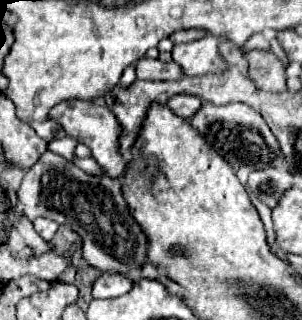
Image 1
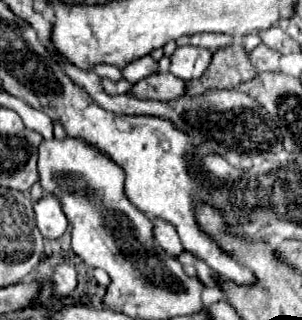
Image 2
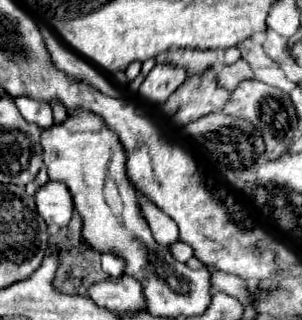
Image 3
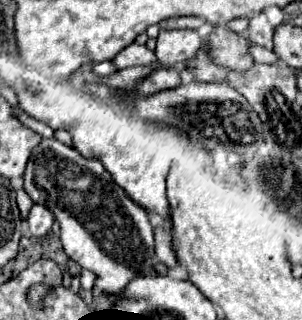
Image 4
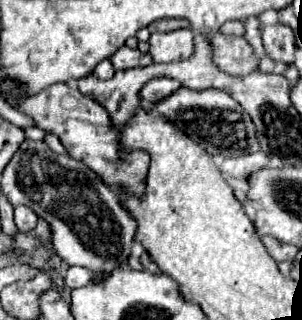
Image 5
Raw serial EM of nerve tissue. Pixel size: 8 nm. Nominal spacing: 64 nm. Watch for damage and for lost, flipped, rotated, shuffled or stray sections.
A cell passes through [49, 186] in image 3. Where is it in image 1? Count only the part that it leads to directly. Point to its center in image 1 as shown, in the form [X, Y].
[46, 227]

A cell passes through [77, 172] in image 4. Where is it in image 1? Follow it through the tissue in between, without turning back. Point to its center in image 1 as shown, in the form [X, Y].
[114, 243]

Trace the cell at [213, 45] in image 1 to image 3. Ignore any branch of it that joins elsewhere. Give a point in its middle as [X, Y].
[159, 84]

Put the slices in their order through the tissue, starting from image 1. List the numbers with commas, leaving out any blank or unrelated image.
1, 5, 4, 2, 3

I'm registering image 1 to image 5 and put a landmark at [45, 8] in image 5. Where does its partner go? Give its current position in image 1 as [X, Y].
[68, 19]

